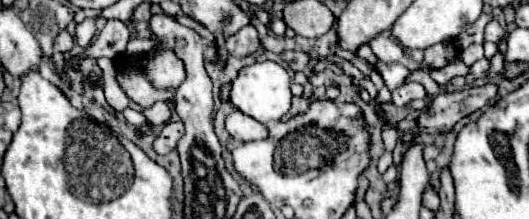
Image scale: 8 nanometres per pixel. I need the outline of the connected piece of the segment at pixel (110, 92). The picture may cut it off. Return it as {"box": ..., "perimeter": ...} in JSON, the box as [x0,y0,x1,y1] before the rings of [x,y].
{"box":[97,58,131,112],"perimeter":[[[97,58],[97,66],[103,72],[103,92],[105,92],[105,98],[107,98],[109,106],[115,112],[123,112],[129,106],[131,100],[127,98],[127,94],[123,92],[123,88],[117,82],[113,60],[111,58]]]}

